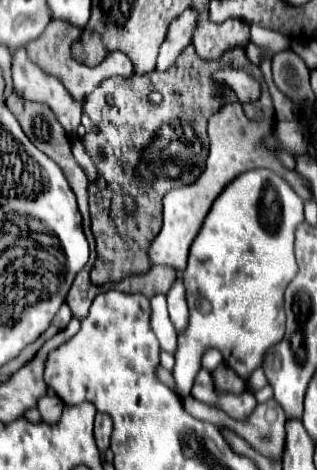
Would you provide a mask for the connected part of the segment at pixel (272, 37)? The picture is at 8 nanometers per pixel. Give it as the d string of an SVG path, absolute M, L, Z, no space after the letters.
M249 25L249 33L251 33L251 43L263 47L267 53L277 53L289 47L289 37L277 31L267 31L257 25Z

